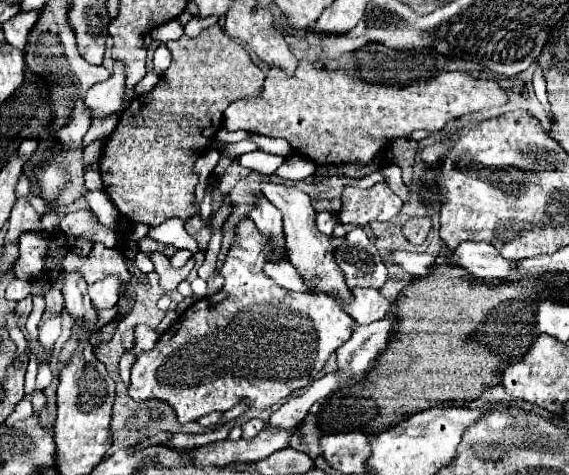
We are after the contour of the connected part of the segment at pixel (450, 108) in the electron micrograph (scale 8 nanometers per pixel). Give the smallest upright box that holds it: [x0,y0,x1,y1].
[224,60,508,168]

